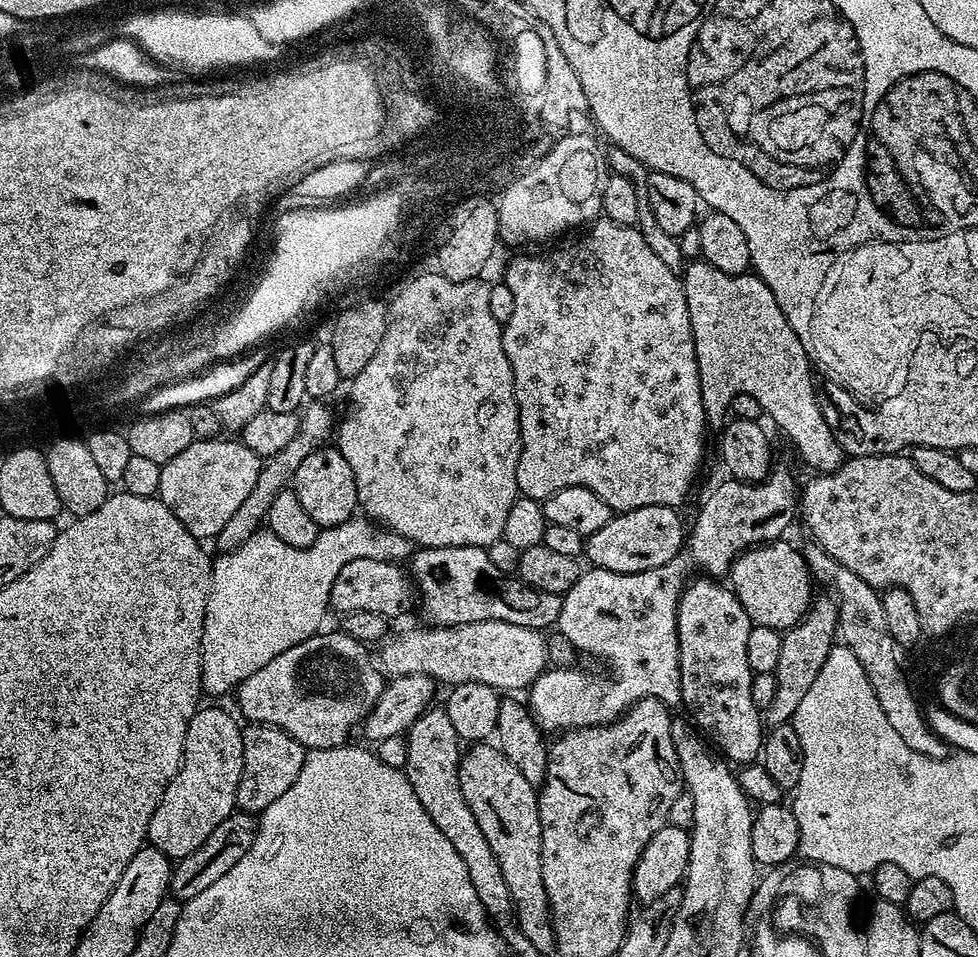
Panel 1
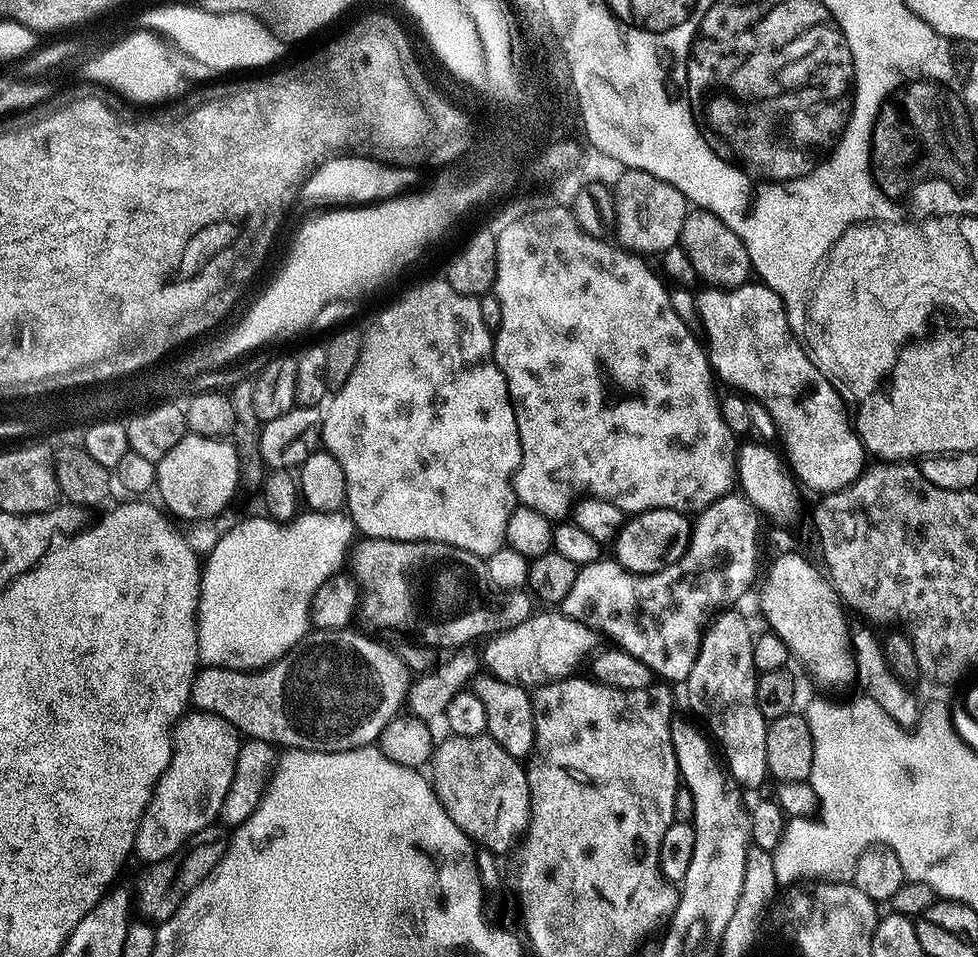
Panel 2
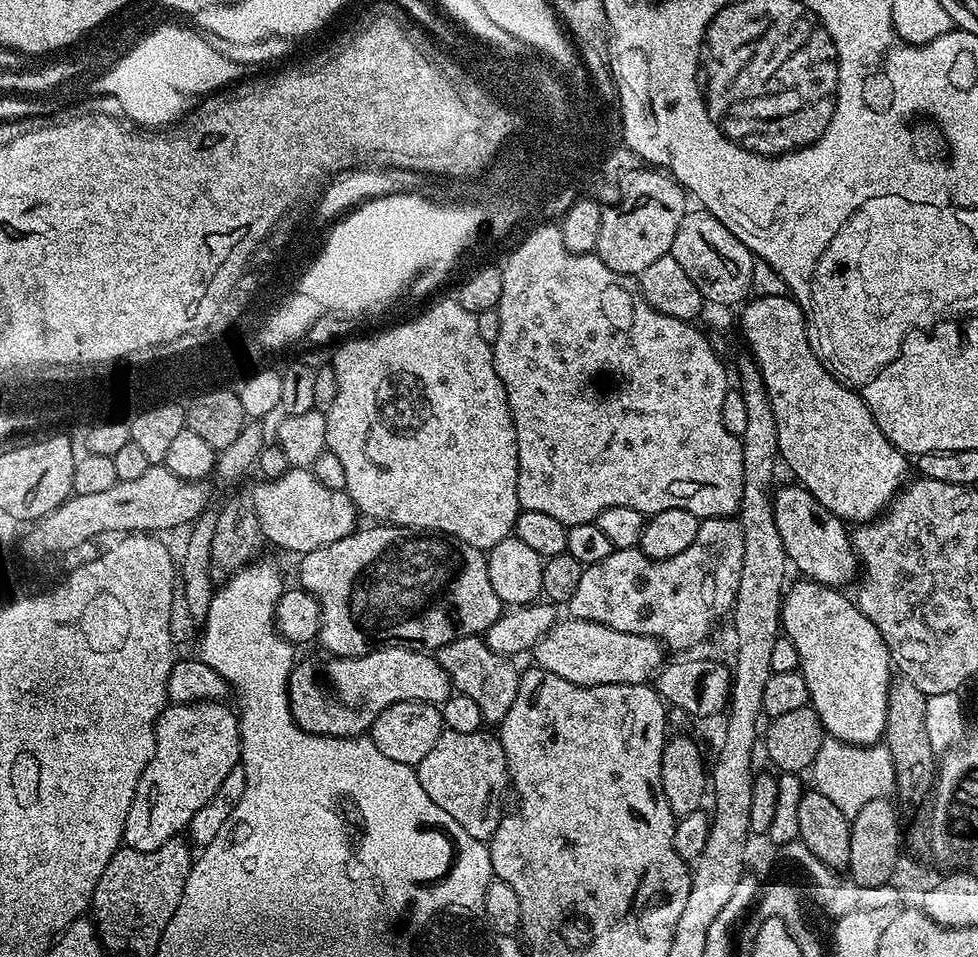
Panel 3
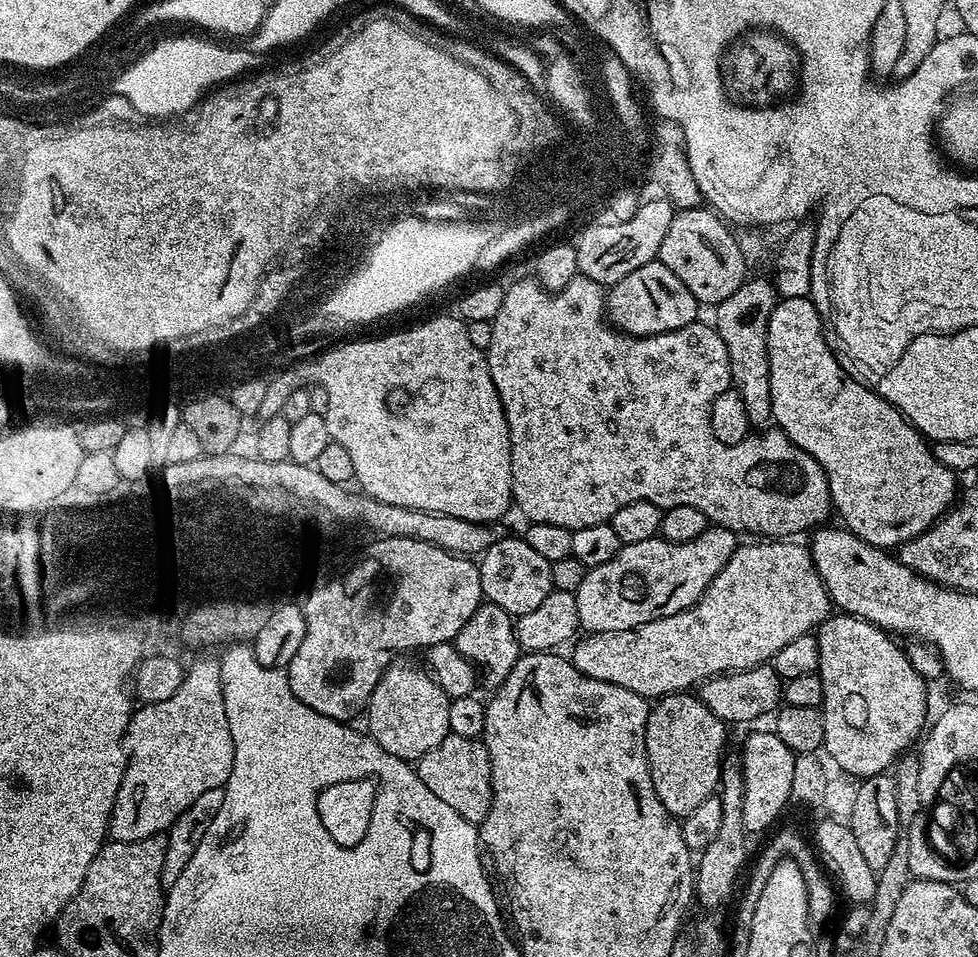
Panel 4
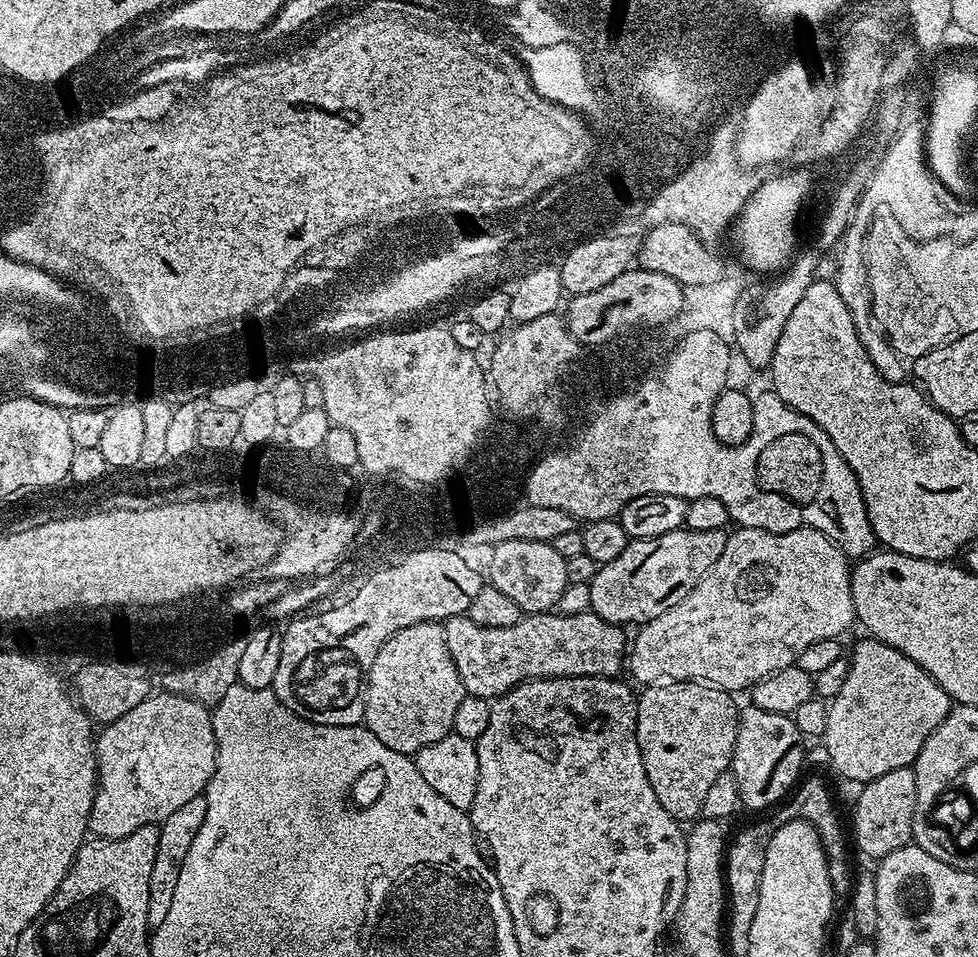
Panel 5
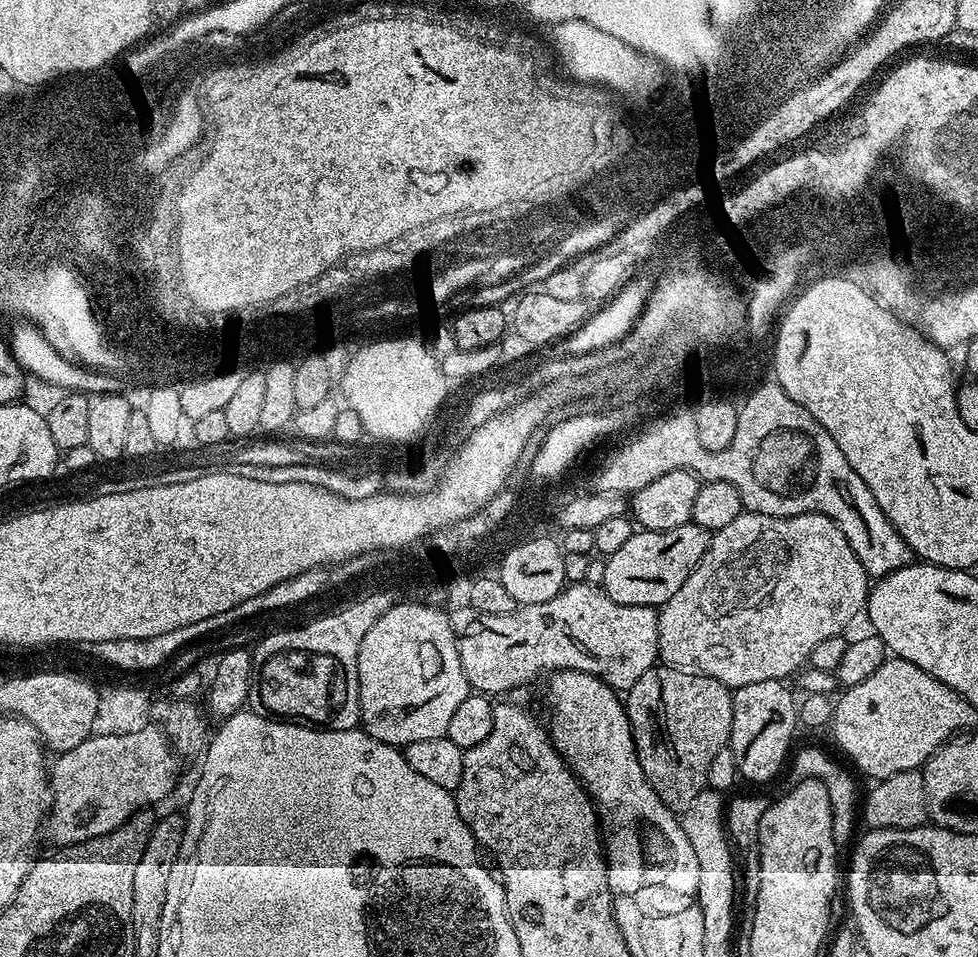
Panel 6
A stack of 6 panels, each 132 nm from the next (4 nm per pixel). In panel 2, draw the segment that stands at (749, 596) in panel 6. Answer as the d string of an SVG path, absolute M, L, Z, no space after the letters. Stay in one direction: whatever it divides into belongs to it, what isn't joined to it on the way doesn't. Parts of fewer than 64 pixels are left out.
M540 611L528 616L526 622L506 628L487 641L489 644L484 654L482 650L482 662L484 658L484 664L488 667L485 669L491 675L515 684L539 686L571 677L575 673L572 671L597 651L598 636L591 628L587 628L582 622L571 620L563 611Z

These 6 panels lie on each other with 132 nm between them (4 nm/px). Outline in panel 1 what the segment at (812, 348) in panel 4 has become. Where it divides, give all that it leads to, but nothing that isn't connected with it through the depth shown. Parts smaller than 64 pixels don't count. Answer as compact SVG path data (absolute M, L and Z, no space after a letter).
M700 258L693 259L688 265L689 268L682 272L682 283L698 362L705 421L709 425L719 425L720 415L729 407L730 398L738 392L750 394L766 415L774 420L783 438L785 436L792 443L801 462L813 468L813 473L823 474L839 468L842 463L840 444L834 438L830 426L826 426L816 401L816 384L812 380L813 361L808 359L790 322L786 322L782 306L778 306L770 286L766 286L766 282L755 274L728 276Z

